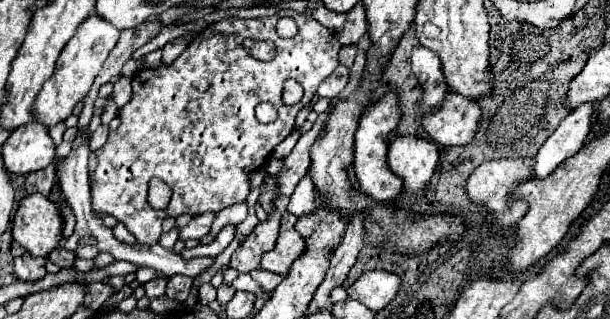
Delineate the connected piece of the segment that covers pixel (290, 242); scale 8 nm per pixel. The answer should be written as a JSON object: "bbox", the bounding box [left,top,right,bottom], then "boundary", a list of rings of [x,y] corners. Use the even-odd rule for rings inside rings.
{"bbox":[261,212,305,276],"boundary":[[[289,212],[283,214],[275,248],[271,252],[263,254],[263,260],[261,260],[263,270],[287,276],[291,264],[303,254],[305,238],[295,230],[295,222],[297,222],[297,216],[293,216]]]}

